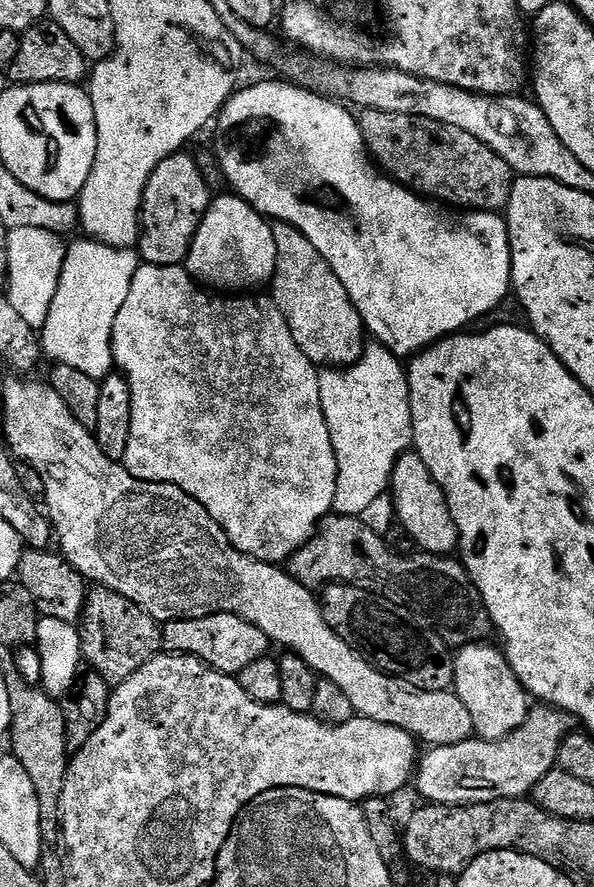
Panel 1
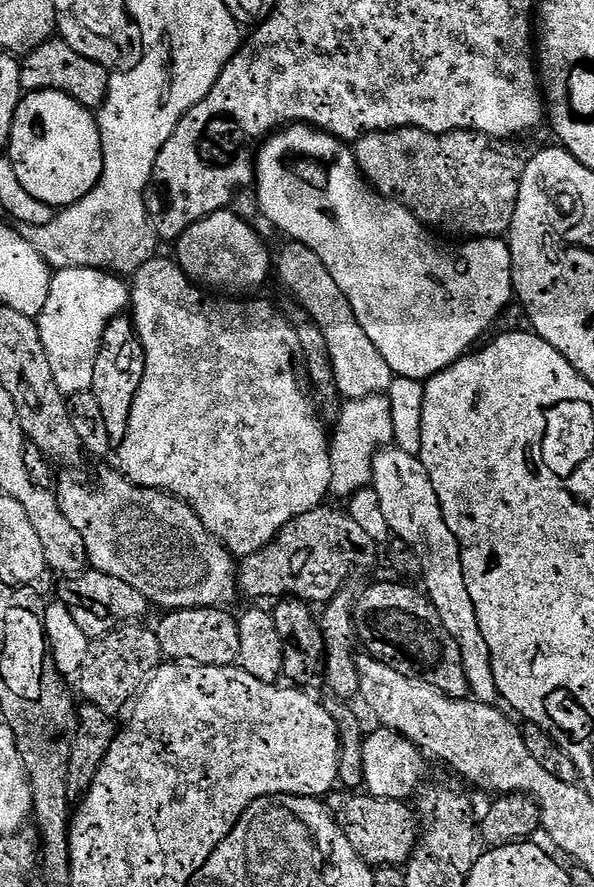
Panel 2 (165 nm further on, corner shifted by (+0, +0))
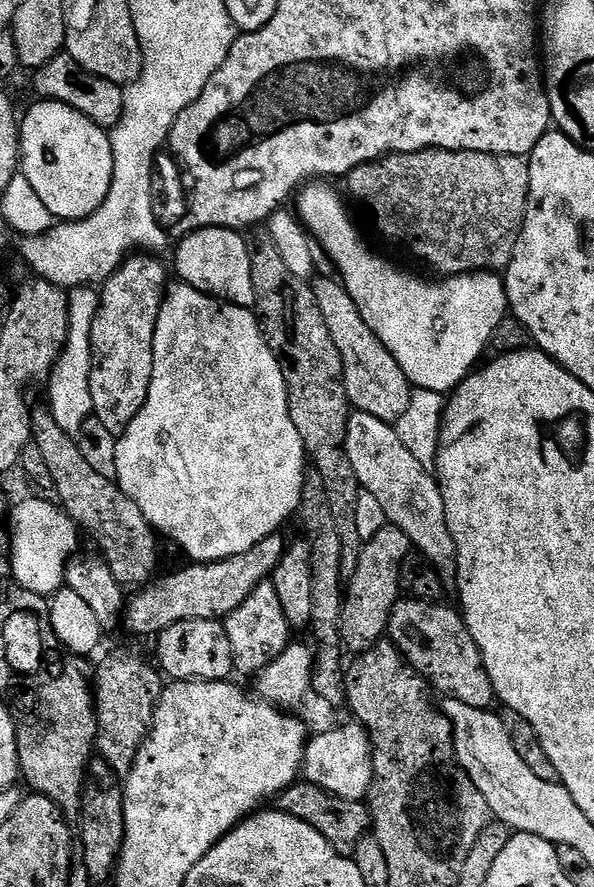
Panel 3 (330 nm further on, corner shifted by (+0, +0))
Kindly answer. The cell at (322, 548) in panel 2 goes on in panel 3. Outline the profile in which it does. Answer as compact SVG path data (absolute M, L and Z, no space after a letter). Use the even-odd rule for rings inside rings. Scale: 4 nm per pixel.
M283 535L267 536L258 546L246 550L246 554L234 554L230 558L192 562L173 576L161 575L152 583L133 591L123 612L123 627L128 627L136 636L152 636L164 632L178 622L191 620L223 621L229 616L260 584L271 577L284 553L286 540Z

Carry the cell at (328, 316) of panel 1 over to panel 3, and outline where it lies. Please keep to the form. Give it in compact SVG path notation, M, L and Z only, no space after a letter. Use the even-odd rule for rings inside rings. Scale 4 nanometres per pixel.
M339 279L315 281L314 291L322 318L326 318L326 326L330 326L330 338L334 338L334 346L338 346L340 357L344 359L344 385L348 391L349 405L357 412L365 412L395 425L396 420L406 414L406 406L410 406L414 391L402 366L394 362L374 330L366 326L354 298L350 298Z

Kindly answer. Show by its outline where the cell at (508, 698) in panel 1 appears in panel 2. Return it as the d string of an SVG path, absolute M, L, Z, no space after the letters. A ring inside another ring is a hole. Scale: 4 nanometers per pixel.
M395 446L385 447L374 458L370 486L378 494L379 505L389 522L391 535L406 542L406 546L410 546L414 554L422 558L423 591L438 610L442 626L450 630L450 638L454 638L454 642L458 642L458 650L462 650L462 662L471 695L482 704L495 705L498 693L494 682L492 651L490 646L486 646L486 638L482 638L482 626L478 622L474 602L470 599L470 590L466 590L466 574L462 570L458 538L454 538L454 534L450 534L450 526L446 526L442 502L438 502L438 494L434 494L434 482L430 482L426 466L422 466L419 456L406 454Z

